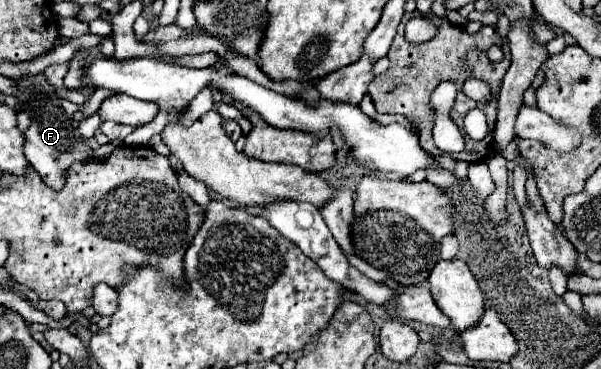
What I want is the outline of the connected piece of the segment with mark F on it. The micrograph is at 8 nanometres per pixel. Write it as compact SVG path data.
M42 73L30 75L30 77L24 75L16 79L16 85L18 85L16 97L22 105L26 105L20 111L30 113L32 117L30 127L24 133L24 155L30 161L30 165L38 171L38 175L46 181L46 185L50 185L52 189L60 189L64 183L64 171L74 161L84 161L94 155L94 151L74 135L72 115L78 111L78 107L68 99L58 97L56 89L46 81Z

